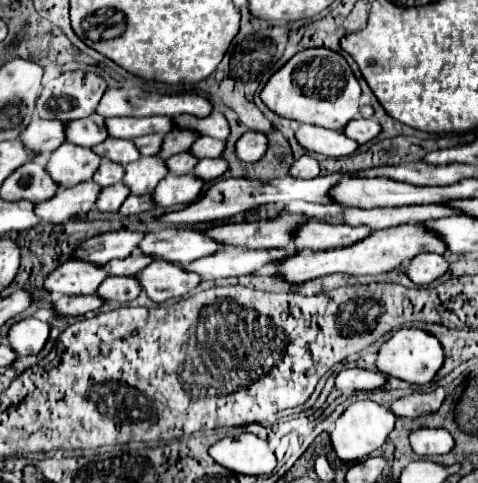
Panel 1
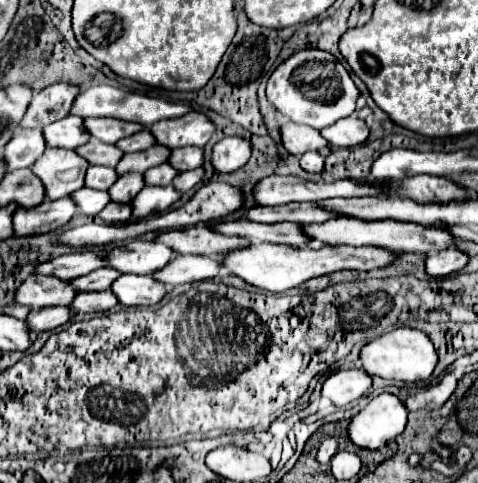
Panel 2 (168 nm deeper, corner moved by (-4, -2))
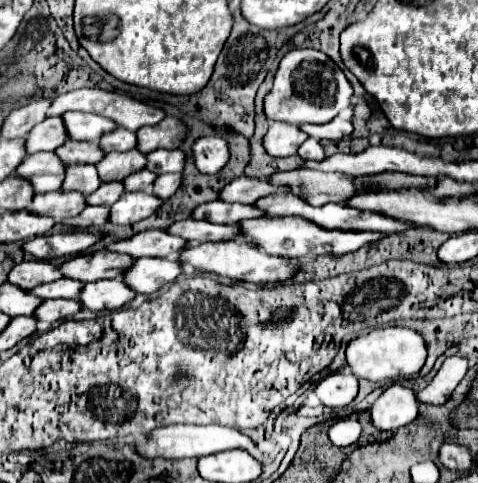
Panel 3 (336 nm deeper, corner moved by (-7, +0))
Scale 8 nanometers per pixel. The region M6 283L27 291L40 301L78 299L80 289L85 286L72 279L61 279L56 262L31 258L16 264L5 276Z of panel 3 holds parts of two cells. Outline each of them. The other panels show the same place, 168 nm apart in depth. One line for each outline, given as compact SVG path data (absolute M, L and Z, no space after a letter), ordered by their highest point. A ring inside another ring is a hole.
M33 258L16 264L5 276L6 283L13 284L14 287L25 291L39 284L54 282L56 279L61 279L56 262L46 262Z
M56 279L54 282L39 284L34 288L28 289L29 295L36 296L40 301L57 299L78 299L80 289L85 286L72 279Z

